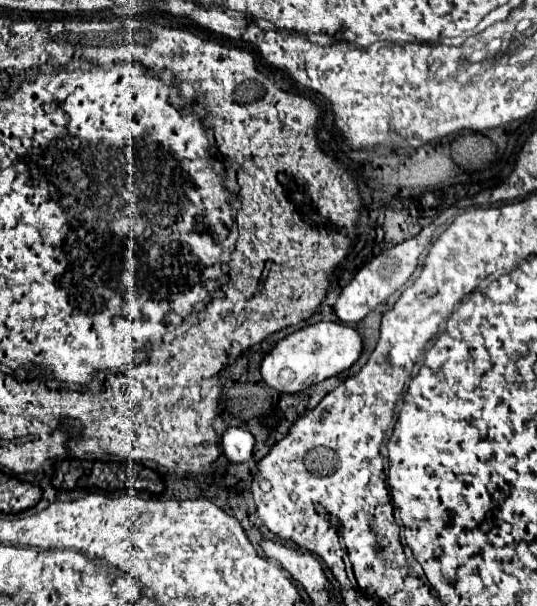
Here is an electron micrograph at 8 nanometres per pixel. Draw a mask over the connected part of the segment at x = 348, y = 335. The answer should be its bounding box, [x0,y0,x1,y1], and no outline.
[261,323,363,393]

